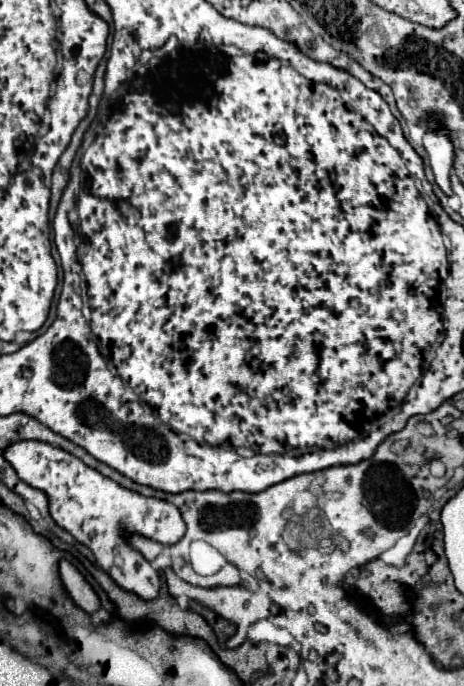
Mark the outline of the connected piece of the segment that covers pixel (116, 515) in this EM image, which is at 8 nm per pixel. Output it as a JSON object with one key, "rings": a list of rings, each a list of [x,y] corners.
{"rings":[[[24,441],[24,483],[48,493],[52,519],[94,553],[96,563],[116,581],[118,587],[142,597],[144,601],[152,601],[160,593],[160,577],[144,555],[128,543],[126,535],[142,535],[156,539],[158,543],[172,545],[186,533],[184,519],[176,505],[144,497],[120,487],[102,473],[94,473],[98,471],[60,447],[44,441]]]}

